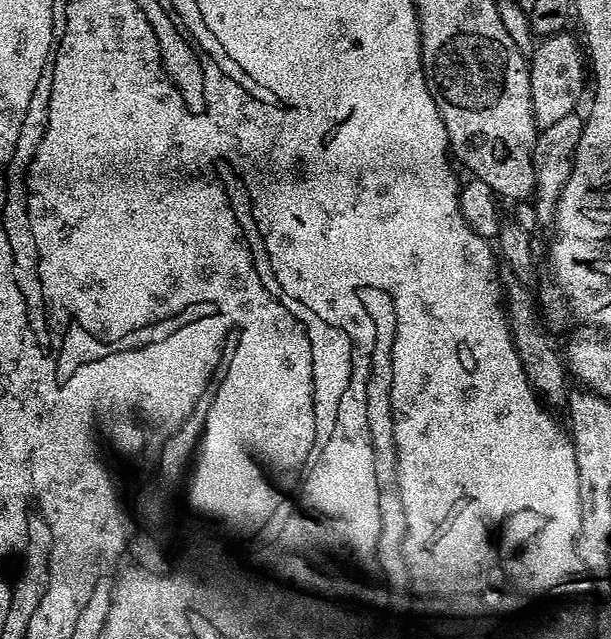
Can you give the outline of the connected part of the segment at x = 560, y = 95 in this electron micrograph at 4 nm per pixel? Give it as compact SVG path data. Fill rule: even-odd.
M565 30L557 31L555 35L545 36L537 44L534 55L528 59L532 109L534 121L539 128L553 125L555 121L560 121L560 117L575 114L577 107L574 106L582 95L582 82L585 79L587 82L588 79L587 72L584 70L583 50L580 48L579 40L577 38L574 40L570 34L569 30Z

